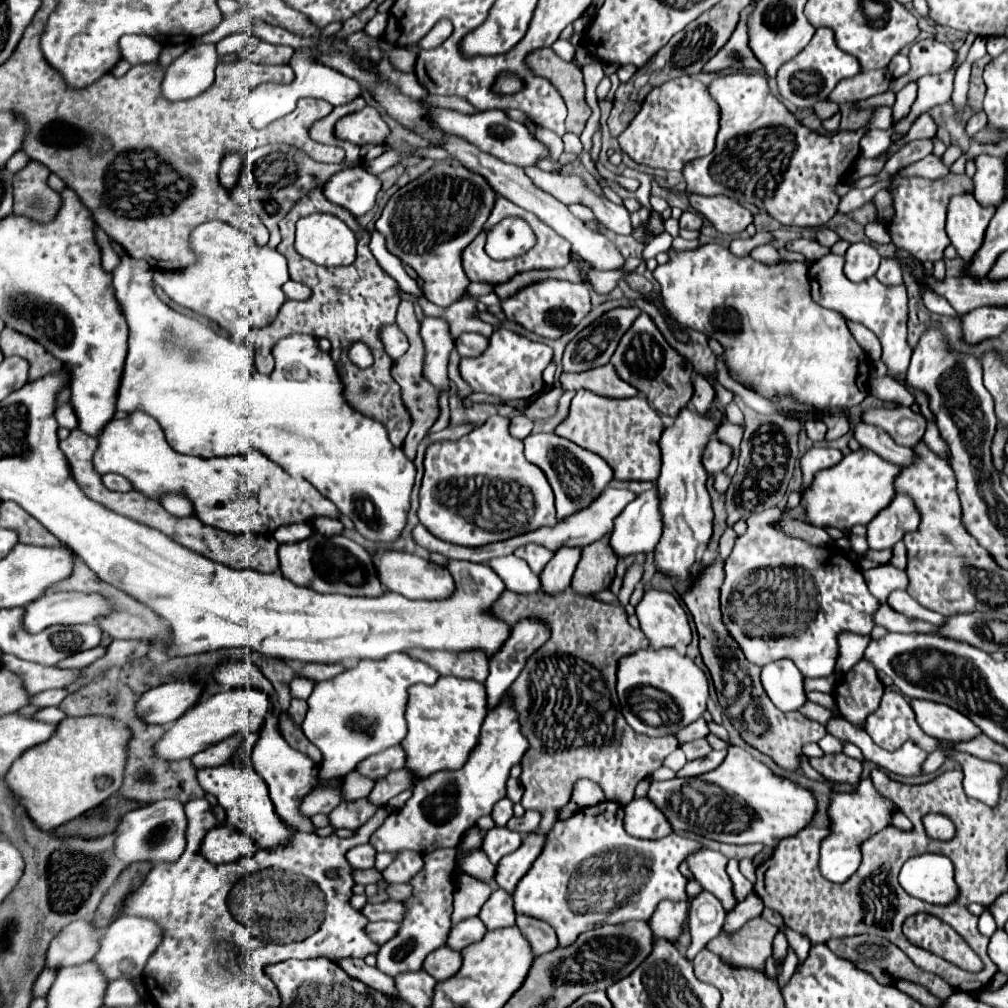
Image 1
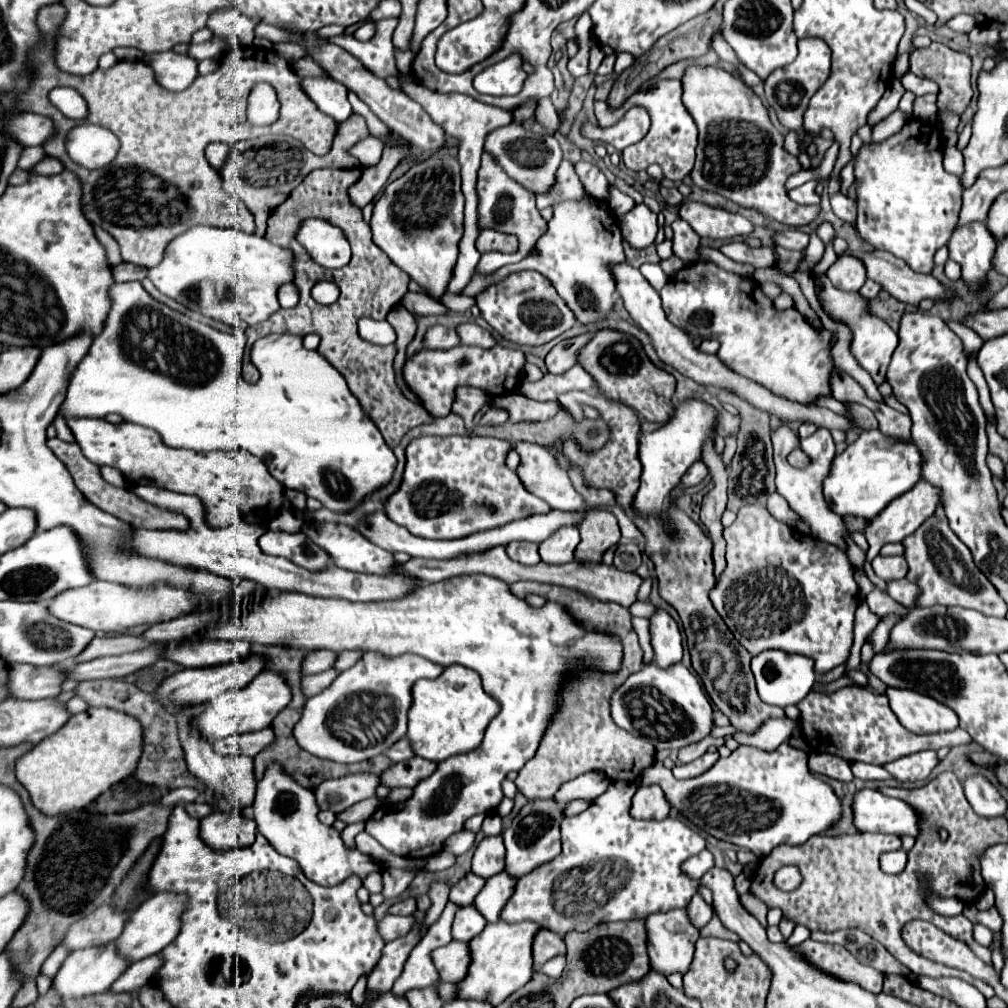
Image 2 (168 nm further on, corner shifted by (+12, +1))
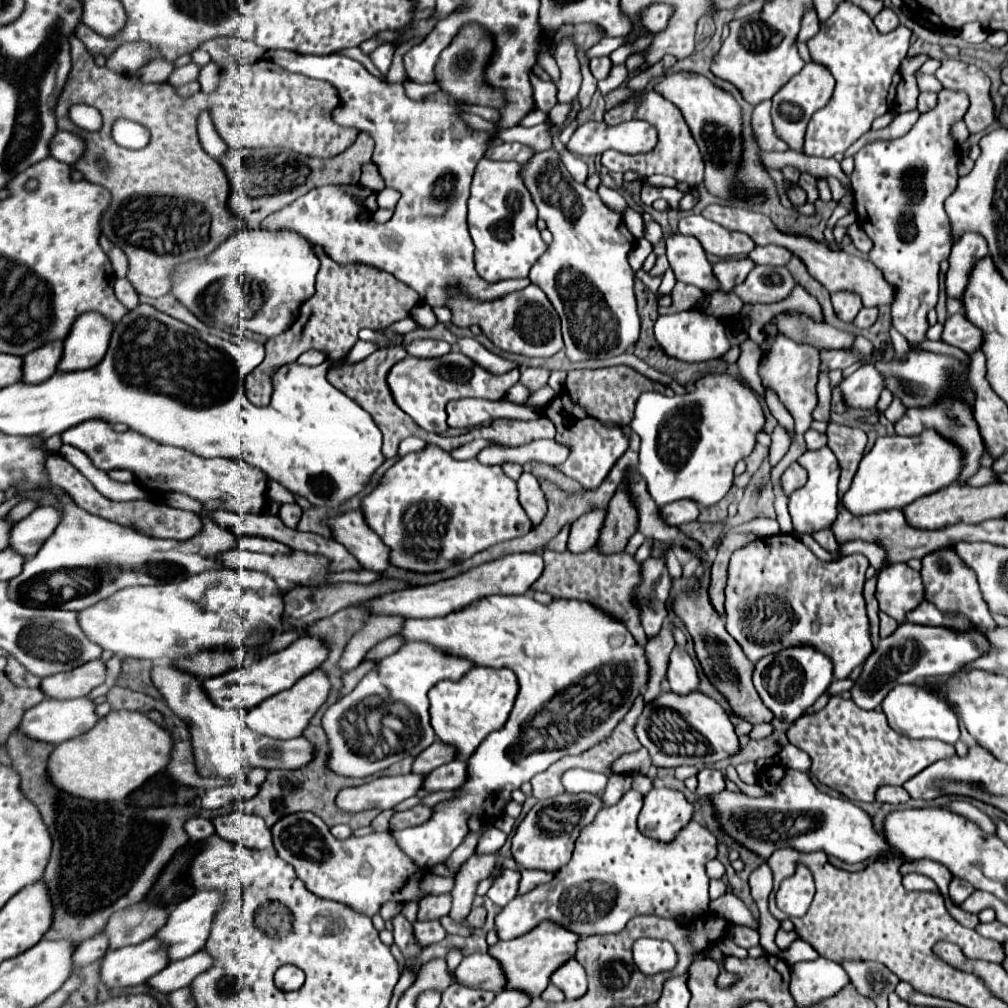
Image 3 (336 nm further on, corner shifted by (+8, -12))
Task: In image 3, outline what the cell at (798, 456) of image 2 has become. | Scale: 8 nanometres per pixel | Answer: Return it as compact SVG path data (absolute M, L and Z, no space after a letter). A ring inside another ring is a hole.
M792 462L786 472L780 476L780 488L784 490L786 496L790 496L794 490L802 488L808 480L806 470L802 470L802 466L798 466L798 462Z

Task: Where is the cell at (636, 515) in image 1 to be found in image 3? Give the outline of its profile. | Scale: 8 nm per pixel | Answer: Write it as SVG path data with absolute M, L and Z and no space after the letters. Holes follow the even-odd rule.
M706 374L694 382L694 388L688 394L682 396L644 392L636 402L636 416L630 426L642 438L638 472L646 480L652 500L660 506L684 498L694 500L700 508L712 508L718 504L732 488L736 464L752 454L756 436L764 430L764 420L756 392L730 374Z

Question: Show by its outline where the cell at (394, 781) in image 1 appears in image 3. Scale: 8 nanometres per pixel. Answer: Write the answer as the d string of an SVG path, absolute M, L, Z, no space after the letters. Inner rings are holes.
M454 760L446 766L440 766L432 770L426 778L426 790L438 792L438 790L456 790L468 780L468 762L466 760Z

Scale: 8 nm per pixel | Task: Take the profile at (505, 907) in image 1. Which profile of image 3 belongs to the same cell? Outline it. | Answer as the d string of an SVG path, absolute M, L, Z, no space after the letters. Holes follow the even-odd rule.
M522 870L522 880L520 880L520 890L518 890L518 894L526 894L526 892L530 892L532 888L550 882L552 878L554 878L552 872L544 872L544 870Z

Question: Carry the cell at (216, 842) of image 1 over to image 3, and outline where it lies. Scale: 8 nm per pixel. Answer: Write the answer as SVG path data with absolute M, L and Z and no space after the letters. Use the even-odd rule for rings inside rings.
M236 810L224 816L216 816L212 822L216 834L224 840L238 842L246 848L272 848L272 832L256 814Z

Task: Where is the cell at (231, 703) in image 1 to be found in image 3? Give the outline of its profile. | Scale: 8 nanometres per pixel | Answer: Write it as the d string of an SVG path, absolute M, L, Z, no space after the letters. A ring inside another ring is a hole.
M318 668L318 670L310 672L308 676L304 676L302 680L298 680L290 690L278 692L274 696L270 696L268 700L260 702L256 708L252 708L248 714L248 726L270 738L280 738L280 740L298 738L308 728L316 710L328 700L330 690L332 690L332 682L330 682L328 674L322 668Z

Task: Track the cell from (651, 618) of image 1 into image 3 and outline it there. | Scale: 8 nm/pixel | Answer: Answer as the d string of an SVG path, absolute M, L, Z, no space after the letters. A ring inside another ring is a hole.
M678 646L670 654L668 684L674 694L682 694L682 696L698 690L700 686L700 676L694 666L694 660L688 656L688 652L680 650Z

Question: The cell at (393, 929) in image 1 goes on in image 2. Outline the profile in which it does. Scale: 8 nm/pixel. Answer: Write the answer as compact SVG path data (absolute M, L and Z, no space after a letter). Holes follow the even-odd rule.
M386 915L382 921L378 921L378 933L384 941L392 941L396 937L406 935L410 931L410 925L414 925L414 917Z

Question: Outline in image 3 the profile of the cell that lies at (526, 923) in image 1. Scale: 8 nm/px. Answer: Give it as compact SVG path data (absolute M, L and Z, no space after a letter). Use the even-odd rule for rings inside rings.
M570 960L570 962L566 962L566 966L560 966L554 972L552 984L558 986L566 994L566 1000L578 1000L588 990L586 970L580 966L580 962Z

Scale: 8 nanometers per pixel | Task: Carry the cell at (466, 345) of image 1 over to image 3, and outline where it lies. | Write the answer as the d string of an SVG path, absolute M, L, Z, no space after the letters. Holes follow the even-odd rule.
M412 340L410 344L406 344L406 352L418 358L438 358L442 354L448 354L450 350L452 346L444 340Z

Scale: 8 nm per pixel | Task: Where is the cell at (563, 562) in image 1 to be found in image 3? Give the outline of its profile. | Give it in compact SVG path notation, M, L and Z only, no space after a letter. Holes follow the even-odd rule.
M602 508L582 514L582 518L578 518L572 524L570 538L568 538L570 550L590 550L590 546L596 546L604 518L606 518L606 510Z

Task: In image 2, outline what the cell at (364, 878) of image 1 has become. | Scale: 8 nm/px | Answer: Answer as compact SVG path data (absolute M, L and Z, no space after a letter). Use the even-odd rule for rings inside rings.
M370 873L362 885L370 891L370 893L380 893L382 891L382 879L380 879L380 873Z

